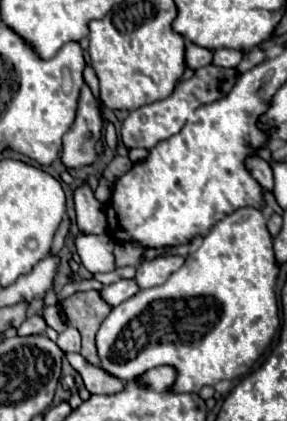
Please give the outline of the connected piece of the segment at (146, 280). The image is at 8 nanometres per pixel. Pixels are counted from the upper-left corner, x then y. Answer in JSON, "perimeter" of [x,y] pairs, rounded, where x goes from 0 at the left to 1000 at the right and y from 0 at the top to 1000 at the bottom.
{"perimeter":[[[554,610],[540,620],[505,620],[477,634],[470,648],[470,672],[484,677],[484,686],[512,686],[512,682],[540,682],[561,677],[568,667],[582,667],[582,658],[617,644],[638,629],[638,610]]]}

